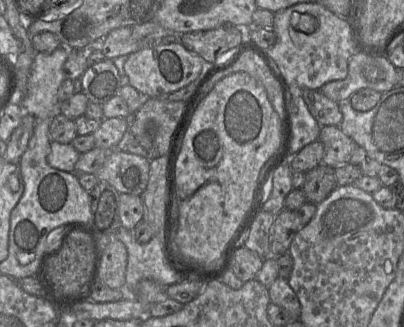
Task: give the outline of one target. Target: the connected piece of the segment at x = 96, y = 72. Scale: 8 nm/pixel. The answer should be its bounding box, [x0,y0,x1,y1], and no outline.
[81,58,122,105]

